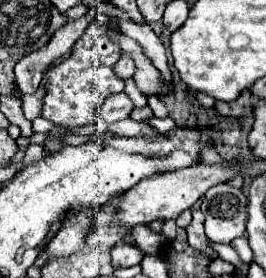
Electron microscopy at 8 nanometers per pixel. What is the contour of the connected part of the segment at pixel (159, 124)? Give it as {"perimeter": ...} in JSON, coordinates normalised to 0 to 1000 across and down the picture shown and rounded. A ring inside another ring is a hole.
{"perimeter":[[[579,417],[579,424],[564,424],[564,432],[556,432],[556,446],[571,446],[602,482],[617,482],[617,475],[639,475],[639,468],[669,460],[669,453],[662,453],[662,439],[654,439],[639,417],[632,417],[632,424],[617,424],[617,432],[602,432],[602,424],[586,424],[586,417]]]}

